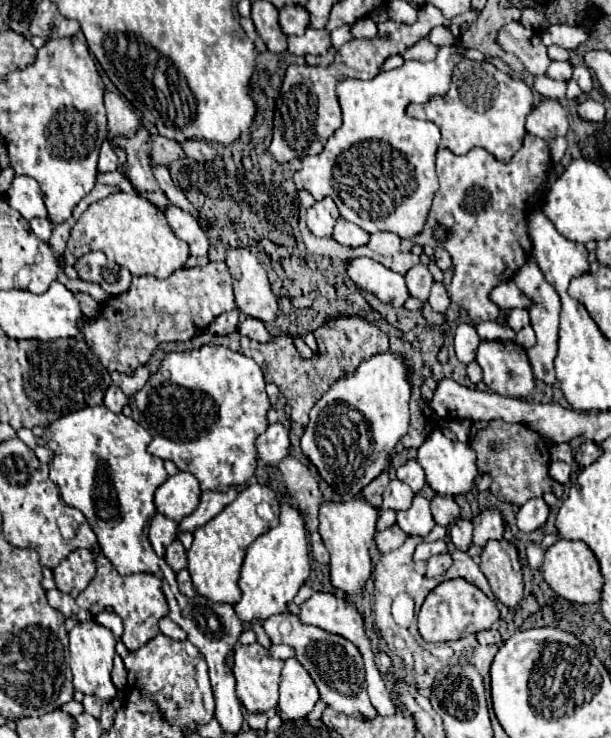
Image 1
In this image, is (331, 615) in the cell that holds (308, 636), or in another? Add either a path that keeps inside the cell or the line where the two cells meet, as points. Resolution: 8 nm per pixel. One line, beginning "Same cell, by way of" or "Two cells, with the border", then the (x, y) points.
Two cells, with the border (299, 614), (300, 619), (306, 625), (319, 627), (324, 631), (328, 631), (328, 633), (341, 635), (344, 639), (351, 641), (363, 655), (367, 668)

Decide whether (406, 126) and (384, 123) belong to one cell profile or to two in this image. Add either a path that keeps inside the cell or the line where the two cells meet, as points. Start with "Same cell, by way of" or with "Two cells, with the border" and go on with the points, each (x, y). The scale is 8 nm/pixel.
Same cell, by way of (396, 131)

